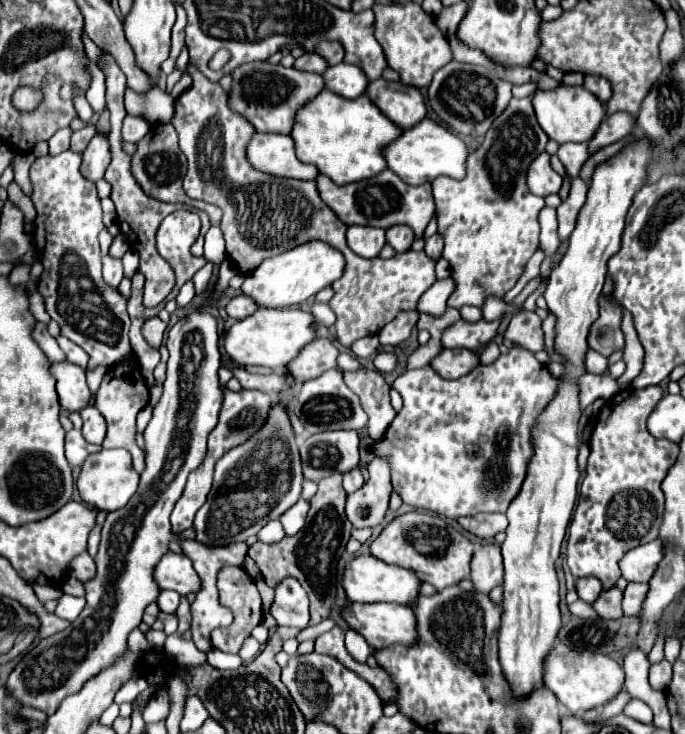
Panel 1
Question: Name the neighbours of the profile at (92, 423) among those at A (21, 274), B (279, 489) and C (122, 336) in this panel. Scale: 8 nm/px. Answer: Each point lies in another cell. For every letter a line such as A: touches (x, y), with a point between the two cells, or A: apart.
A: apart
B: apart
C: apart

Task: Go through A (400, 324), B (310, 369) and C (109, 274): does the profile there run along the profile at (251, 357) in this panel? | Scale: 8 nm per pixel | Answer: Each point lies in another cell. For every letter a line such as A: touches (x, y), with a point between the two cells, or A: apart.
A: apart
B: touches (300, 350)
C: apart

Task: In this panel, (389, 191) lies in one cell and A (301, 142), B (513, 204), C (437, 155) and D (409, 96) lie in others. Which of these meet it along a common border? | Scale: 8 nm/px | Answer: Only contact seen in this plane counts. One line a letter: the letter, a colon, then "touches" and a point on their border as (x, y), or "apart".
A: touches (349, 182)
B: touches (433, 198)
C: touches (404, 181)
D: apart

